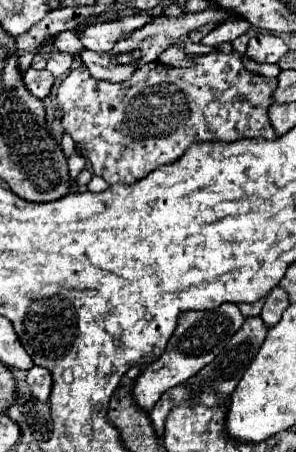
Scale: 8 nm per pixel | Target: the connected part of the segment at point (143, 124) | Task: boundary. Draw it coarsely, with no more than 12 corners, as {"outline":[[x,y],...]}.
{"outline":[[232,44],[58,88],[92,172],[134,184],[194,142],[274,140],[276,78]]}

